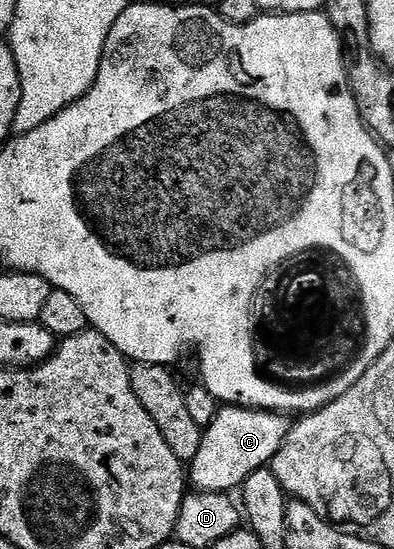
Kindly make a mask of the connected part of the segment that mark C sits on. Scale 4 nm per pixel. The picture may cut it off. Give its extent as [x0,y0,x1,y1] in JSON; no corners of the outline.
[189,406,292,492]

